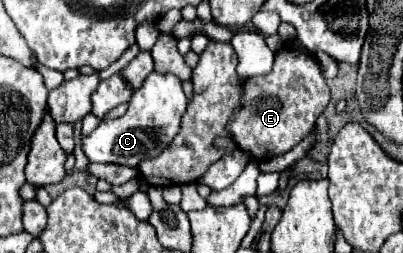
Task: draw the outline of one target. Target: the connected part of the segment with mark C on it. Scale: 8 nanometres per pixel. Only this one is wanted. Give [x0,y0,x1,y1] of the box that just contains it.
[80,70,188,166]

